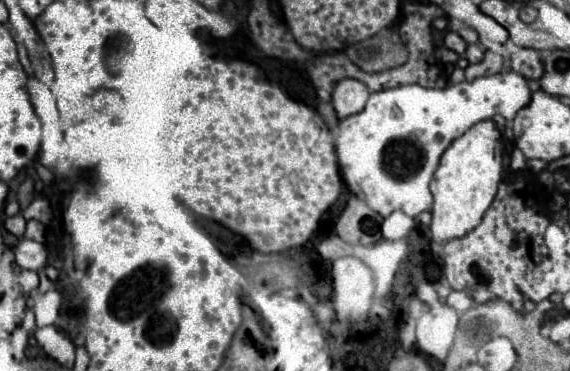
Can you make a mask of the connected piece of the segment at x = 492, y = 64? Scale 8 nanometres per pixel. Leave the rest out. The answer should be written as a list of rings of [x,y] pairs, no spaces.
[[[485,50],[485,58],[481,62],[467,66],[467,80],[497,74],[497,72],[501,72],[501,68],[503,68],[503,56],[497,52]]]

